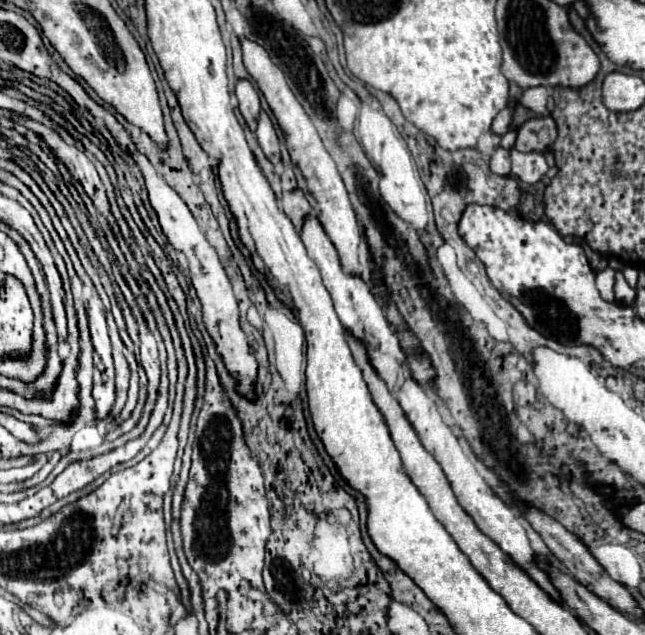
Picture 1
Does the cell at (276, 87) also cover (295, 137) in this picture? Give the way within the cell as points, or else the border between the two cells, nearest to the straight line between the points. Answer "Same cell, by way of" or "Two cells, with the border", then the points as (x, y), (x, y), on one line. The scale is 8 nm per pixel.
Same cell, by way of (277, 105)

